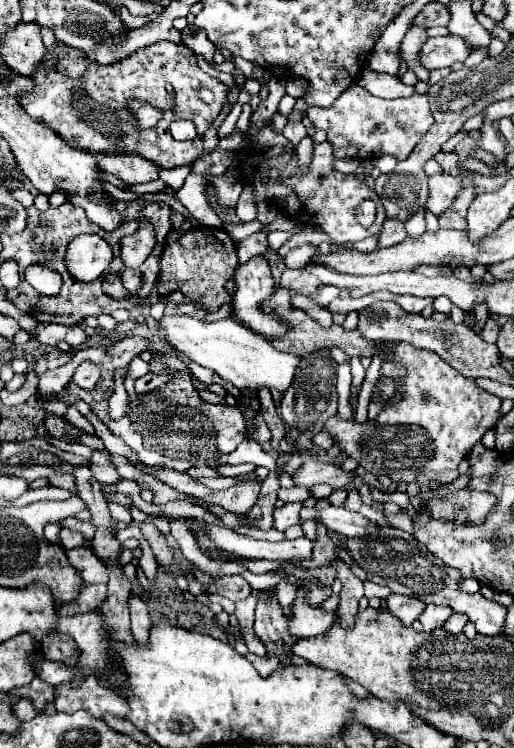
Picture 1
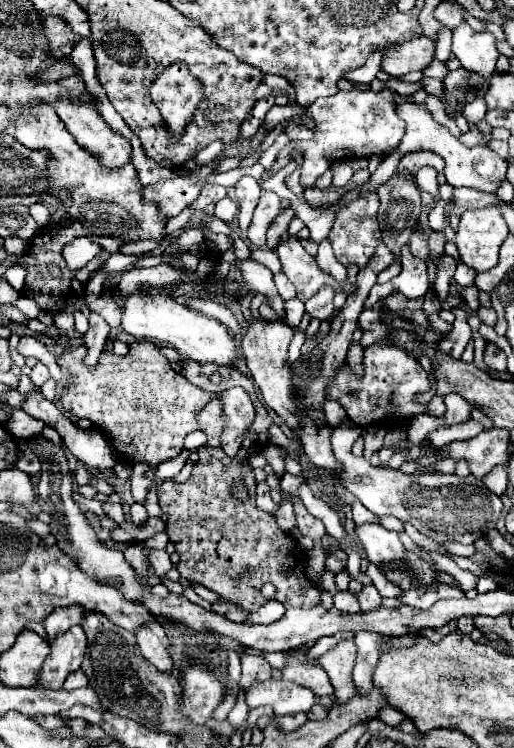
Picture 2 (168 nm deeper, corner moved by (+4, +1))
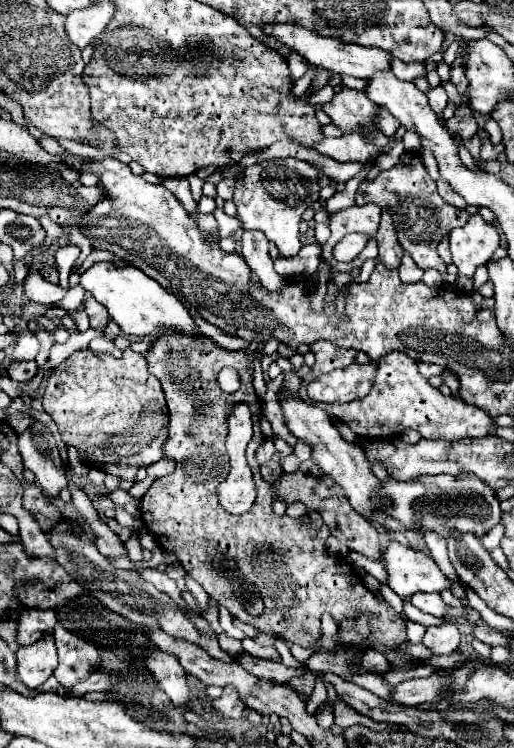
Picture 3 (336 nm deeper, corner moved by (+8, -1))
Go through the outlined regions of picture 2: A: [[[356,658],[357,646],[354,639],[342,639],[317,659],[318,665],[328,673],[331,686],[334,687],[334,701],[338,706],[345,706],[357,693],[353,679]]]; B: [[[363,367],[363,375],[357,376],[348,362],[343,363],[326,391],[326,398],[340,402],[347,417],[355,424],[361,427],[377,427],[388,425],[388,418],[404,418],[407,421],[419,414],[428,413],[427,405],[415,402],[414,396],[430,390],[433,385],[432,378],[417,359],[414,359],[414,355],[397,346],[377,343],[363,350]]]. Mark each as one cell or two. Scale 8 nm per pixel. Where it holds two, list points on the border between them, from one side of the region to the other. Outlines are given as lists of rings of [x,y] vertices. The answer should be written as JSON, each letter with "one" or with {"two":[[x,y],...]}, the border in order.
{"A":"one","B":"one"}

